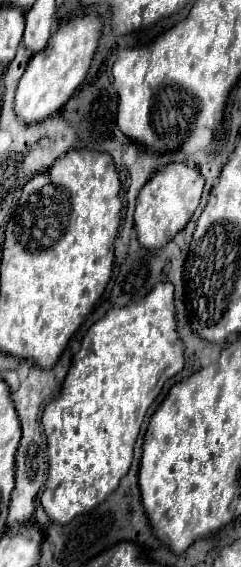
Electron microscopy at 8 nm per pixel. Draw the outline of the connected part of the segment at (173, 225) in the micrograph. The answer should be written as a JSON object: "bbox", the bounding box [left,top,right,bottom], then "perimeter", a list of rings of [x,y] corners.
{"bbox":[137,163,203,249],"perimeter":[[[169,163],[161,171],[157,171],[139,191],[137,197],[137,237],[139,243],[147,249],[161,249],[165,243],[169,243],[191,219],[195,213],[201,193],[203,193],[203,175],[187,163]]]}

